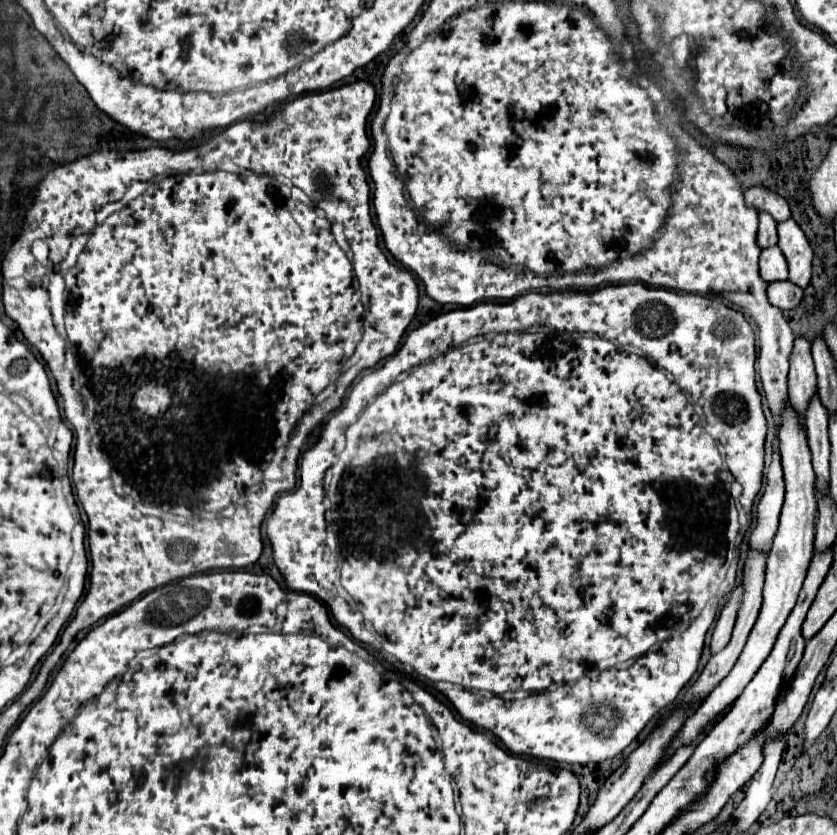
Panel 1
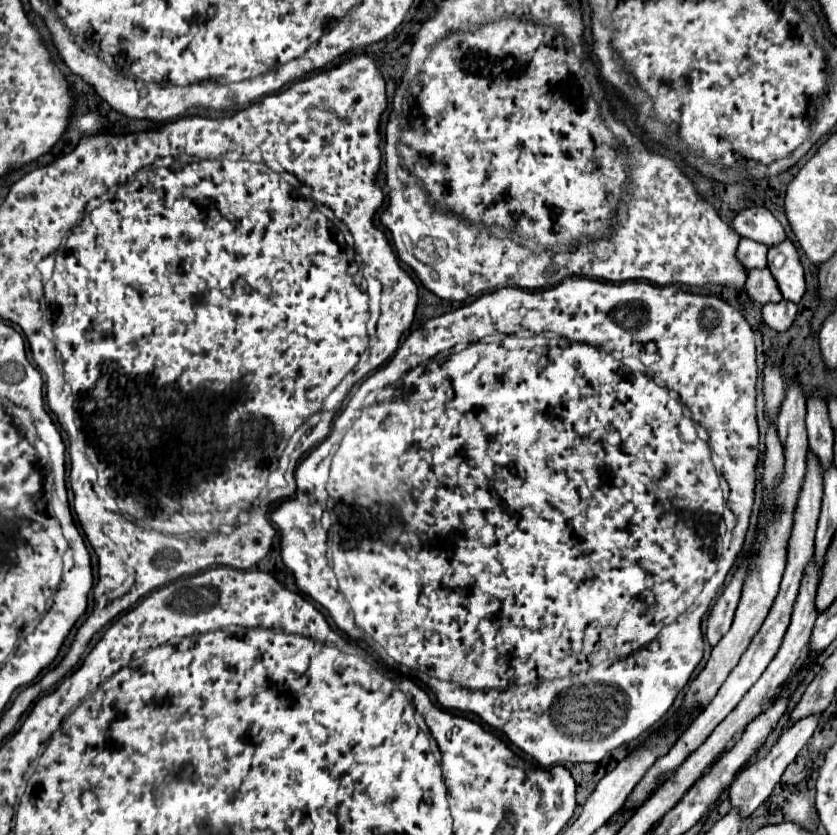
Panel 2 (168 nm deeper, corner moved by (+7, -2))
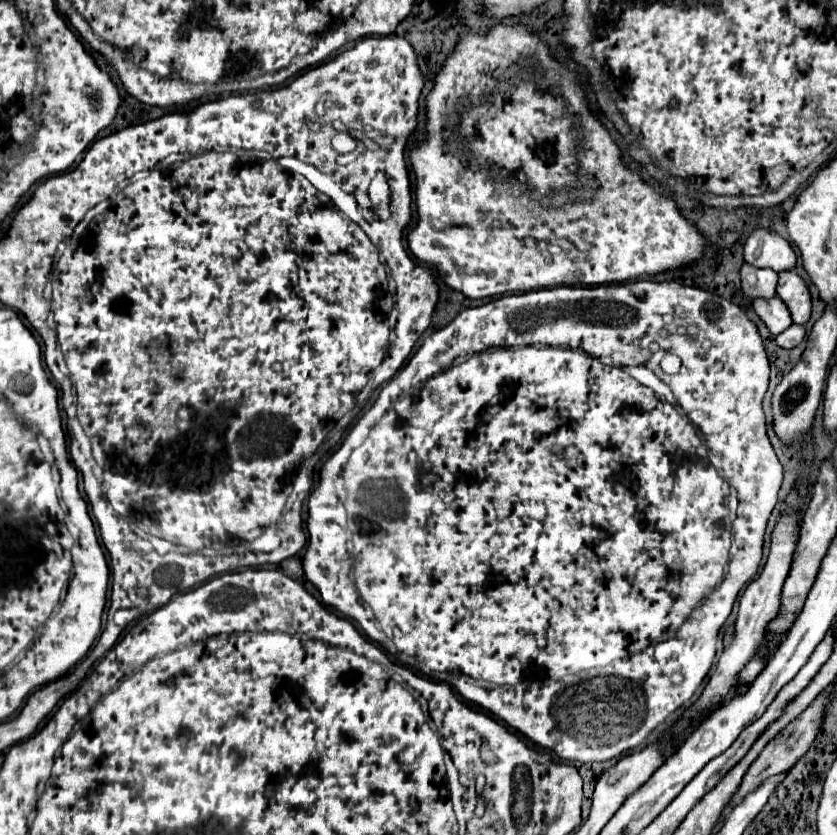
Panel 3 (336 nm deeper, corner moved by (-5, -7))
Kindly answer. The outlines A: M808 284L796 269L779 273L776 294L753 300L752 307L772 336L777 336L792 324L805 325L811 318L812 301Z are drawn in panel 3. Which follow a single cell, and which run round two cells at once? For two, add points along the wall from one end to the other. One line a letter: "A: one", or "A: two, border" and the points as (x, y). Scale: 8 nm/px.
A: two, border (776, 293), (787, 306), (788, 314), (793, 323)

